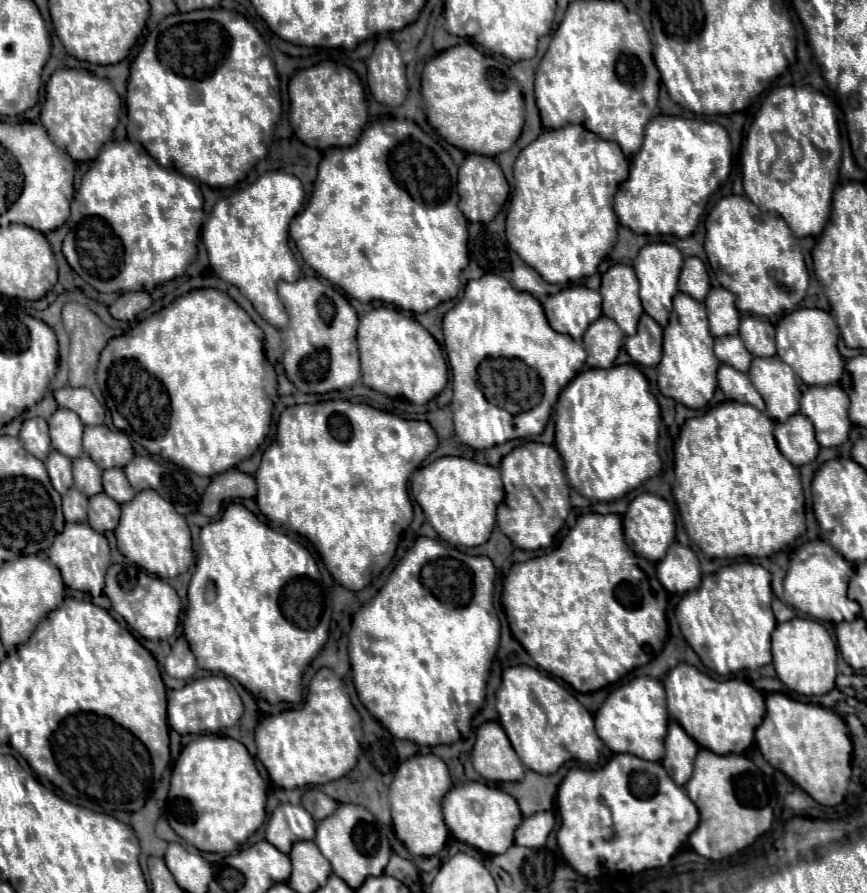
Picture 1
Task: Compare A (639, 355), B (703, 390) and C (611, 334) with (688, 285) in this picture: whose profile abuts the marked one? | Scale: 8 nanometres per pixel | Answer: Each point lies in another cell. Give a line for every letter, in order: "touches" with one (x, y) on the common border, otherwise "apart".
A: apart
B: touches (690, 296)
C: apart

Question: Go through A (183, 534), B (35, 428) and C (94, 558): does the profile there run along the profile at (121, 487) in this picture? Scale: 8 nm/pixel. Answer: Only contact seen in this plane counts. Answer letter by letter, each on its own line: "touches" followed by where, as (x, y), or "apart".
A: touches (130, 500)
B: apart
C: apart

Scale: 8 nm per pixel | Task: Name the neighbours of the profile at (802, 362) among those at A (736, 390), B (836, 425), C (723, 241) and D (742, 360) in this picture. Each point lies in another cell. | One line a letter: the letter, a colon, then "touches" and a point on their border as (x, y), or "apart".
A: apart
B: touches (821, 384)
C: touches (788, 311)
D: apart

